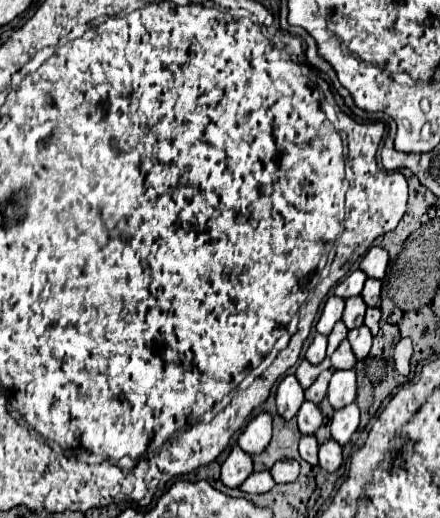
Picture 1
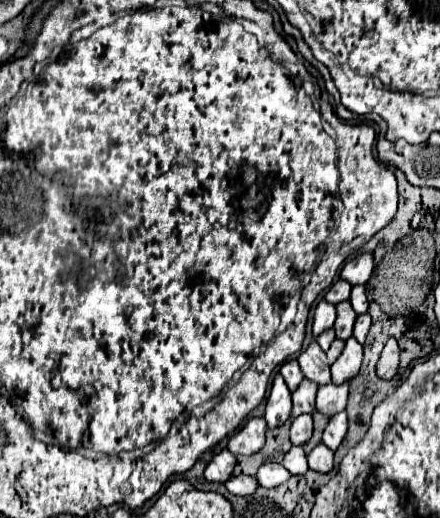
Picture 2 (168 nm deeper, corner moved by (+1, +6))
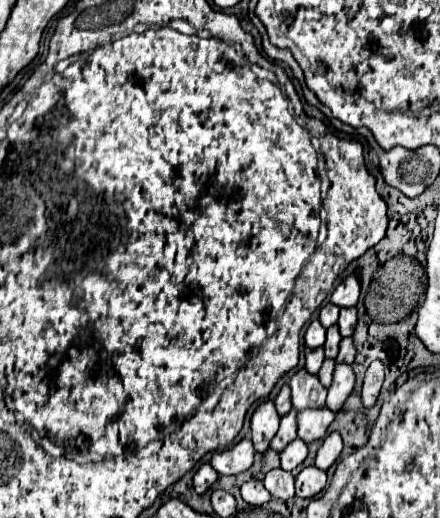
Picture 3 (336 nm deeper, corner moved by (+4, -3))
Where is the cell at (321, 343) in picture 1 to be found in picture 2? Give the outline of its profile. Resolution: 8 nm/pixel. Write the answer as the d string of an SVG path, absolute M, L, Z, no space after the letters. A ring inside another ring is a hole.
M312 341L310 347L298 357L298 363L304 379L320 387L330 383L330 365L326 361L326 353L320 351L320 345L316 345L316 341Z

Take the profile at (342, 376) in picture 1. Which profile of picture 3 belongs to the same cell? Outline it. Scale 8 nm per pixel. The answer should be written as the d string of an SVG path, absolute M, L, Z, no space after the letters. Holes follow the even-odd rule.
M323 406L321 410L303 410L297 416L297 422L299 422L297 436L307 444L313 440L319 440L327 434L327 428L333 422L333 418L335 418L335 412L331 412L327 406Z

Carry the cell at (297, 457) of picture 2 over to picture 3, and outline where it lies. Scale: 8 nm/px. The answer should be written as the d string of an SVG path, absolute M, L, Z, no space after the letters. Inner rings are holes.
M281 468L271 470L263 478L263 484L271 492L273 498L287 500L287 498L295 496L295 476L289 470L281 470Z

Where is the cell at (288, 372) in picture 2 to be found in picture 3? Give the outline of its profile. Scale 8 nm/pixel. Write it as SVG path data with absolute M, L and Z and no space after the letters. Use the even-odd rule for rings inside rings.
M283 384L277 398L275 398L275 406L277 406L277 412L283 416L291 410L291 390L289 390L289 384Z

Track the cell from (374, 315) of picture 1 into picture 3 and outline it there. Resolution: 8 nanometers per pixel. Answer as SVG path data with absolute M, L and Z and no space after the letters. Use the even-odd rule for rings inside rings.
M343 338L341 340L341 350L339 350L339 354L337 354L335 360L337 362L349 362L349 364L353 364L353 360L355 360L355 344L353 344L353 338Z

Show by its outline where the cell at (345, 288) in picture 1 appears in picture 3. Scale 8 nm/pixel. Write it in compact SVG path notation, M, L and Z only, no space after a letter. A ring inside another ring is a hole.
M327 302L321 310L319 310L319 322L327 328L329 324L333 326L335 322L337 322L337 314L339 314L339 308L337 306L333 306L331 302Z

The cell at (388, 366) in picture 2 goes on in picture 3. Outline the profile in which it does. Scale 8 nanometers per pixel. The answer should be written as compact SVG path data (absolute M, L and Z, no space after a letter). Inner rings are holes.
M381 360L371 362L365 374L365 382L363 382L363 406L365 408L371 408L377 402L383 380L385 380L385 364Z

